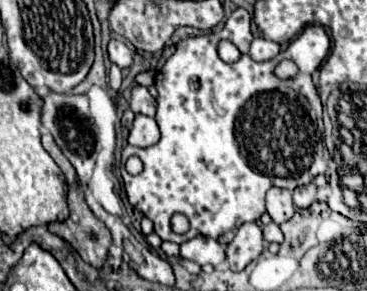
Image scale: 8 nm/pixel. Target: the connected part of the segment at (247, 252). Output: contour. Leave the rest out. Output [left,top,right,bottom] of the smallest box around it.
[227,223,265,271]

